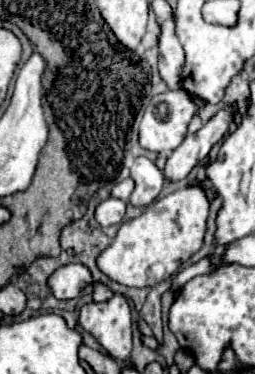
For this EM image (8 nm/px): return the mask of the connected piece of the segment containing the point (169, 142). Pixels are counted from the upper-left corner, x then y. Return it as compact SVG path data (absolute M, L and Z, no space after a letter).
M182 90L158 94L148 104L140 122L140 144L152 152L170 152L186 138L188 122L196 112L196 104Z

